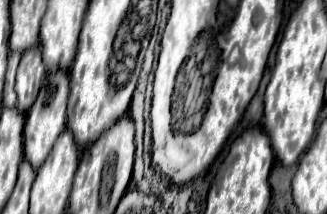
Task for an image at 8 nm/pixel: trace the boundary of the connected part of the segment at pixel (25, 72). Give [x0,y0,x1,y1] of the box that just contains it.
[16,47,46,113]

